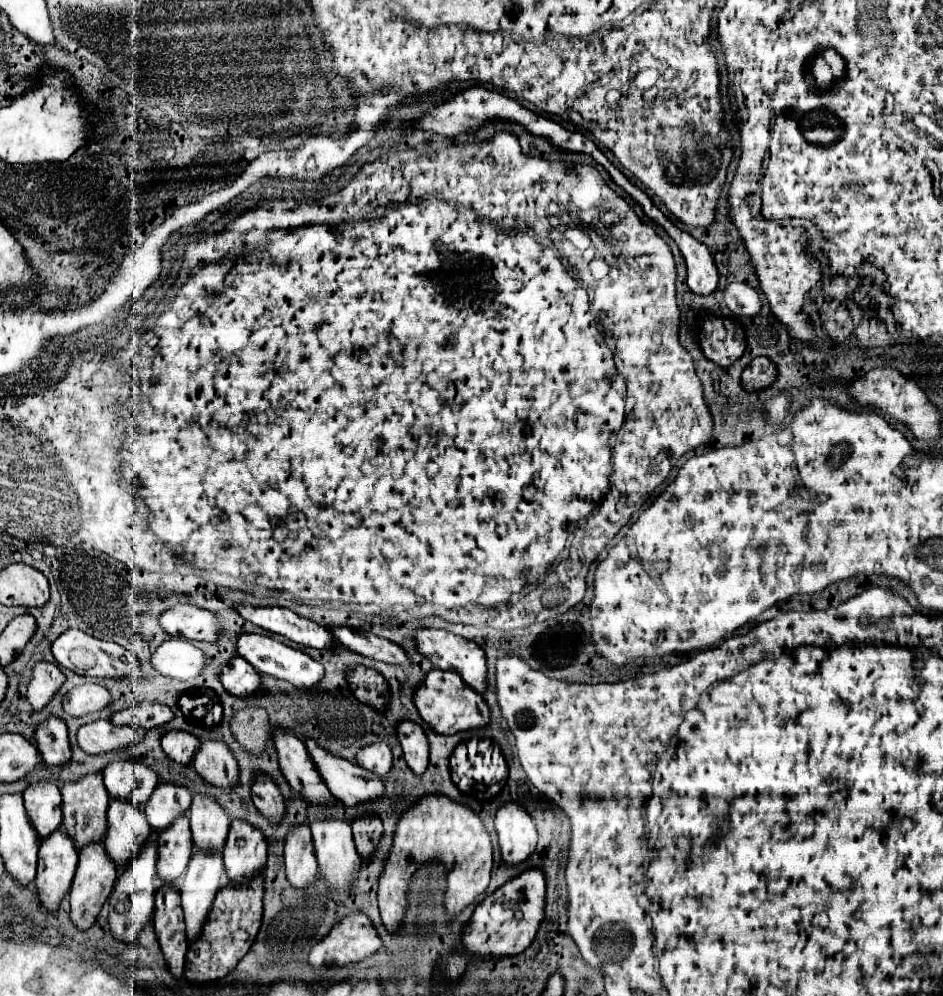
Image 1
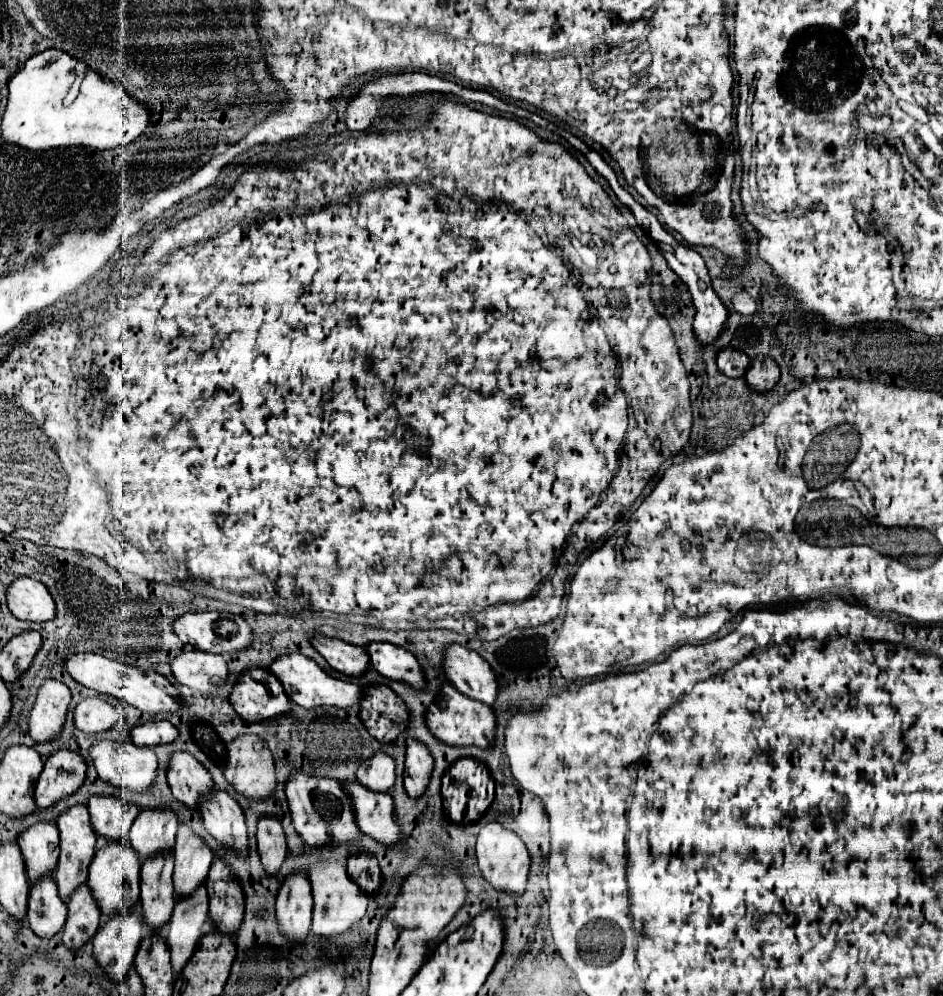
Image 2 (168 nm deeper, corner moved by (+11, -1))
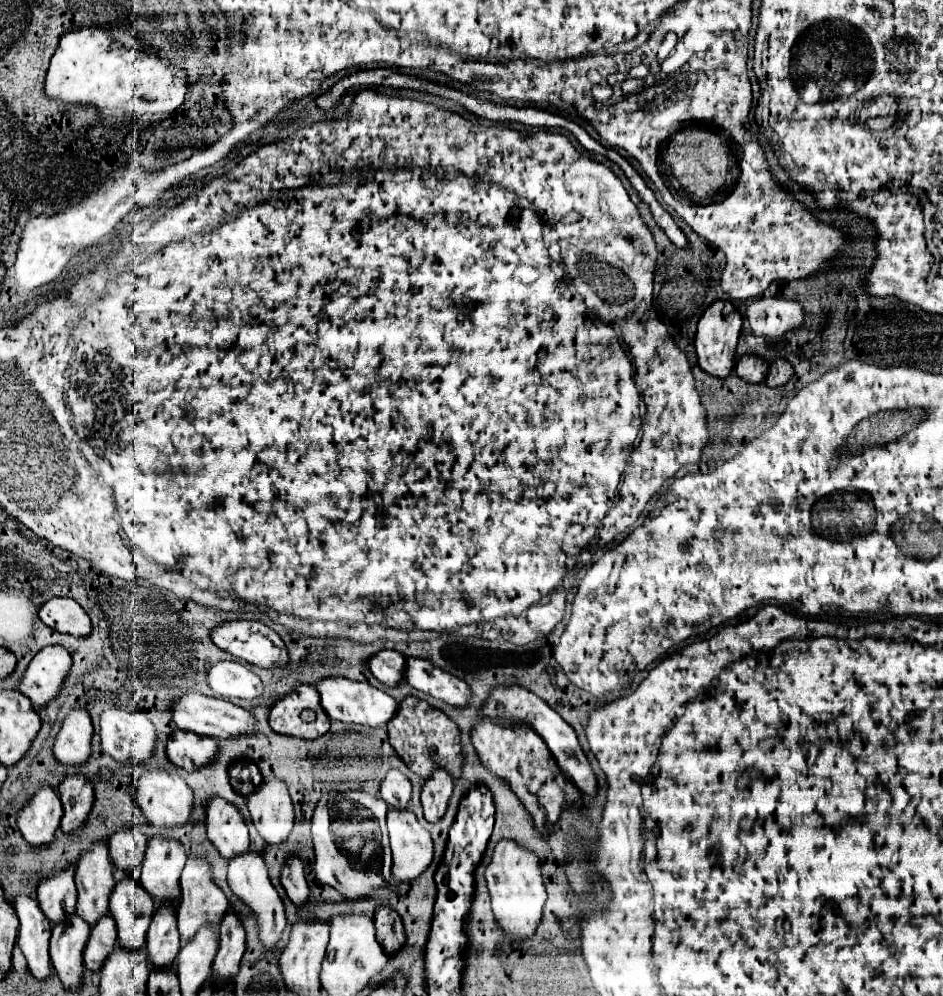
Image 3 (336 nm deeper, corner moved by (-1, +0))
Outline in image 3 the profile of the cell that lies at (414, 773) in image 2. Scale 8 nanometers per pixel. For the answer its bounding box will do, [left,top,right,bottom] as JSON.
[421,766,453,822]

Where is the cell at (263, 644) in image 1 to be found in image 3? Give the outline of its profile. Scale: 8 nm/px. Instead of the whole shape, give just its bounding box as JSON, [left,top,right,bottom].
[315,676,397,726]

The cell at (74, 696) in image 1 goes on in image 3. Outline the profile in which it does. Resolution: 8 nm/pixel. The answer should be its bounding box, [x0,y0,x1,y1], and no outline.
[101,708,155,766]

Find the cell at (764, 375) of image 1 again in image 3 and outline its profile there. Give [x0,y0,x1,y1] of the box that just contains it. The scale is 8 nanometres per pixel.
[765,358,793,388]

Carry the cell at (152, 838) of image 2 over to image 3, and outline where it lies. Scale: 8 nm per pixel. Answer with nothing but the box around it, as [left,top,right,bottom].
[141,838,187,898]

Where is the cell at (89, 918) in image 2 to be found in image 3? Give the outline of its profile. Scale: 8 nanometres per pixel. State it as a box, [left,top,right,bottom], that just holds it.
[83,914,117,970]

